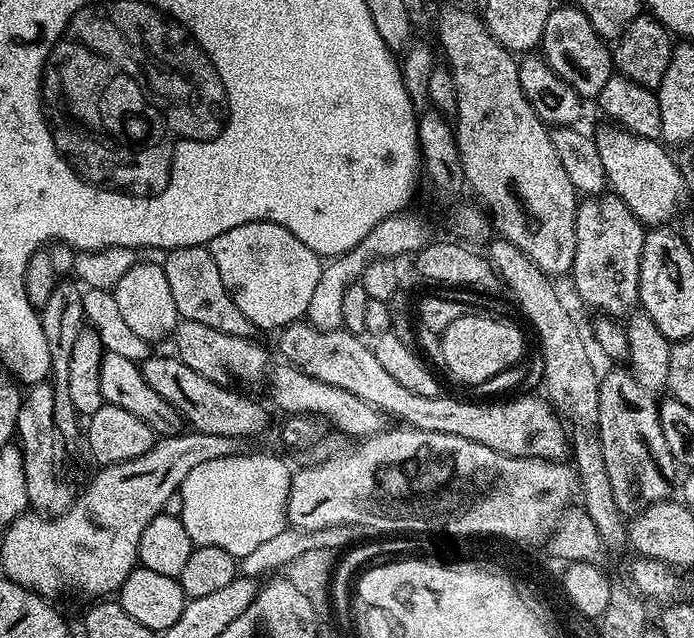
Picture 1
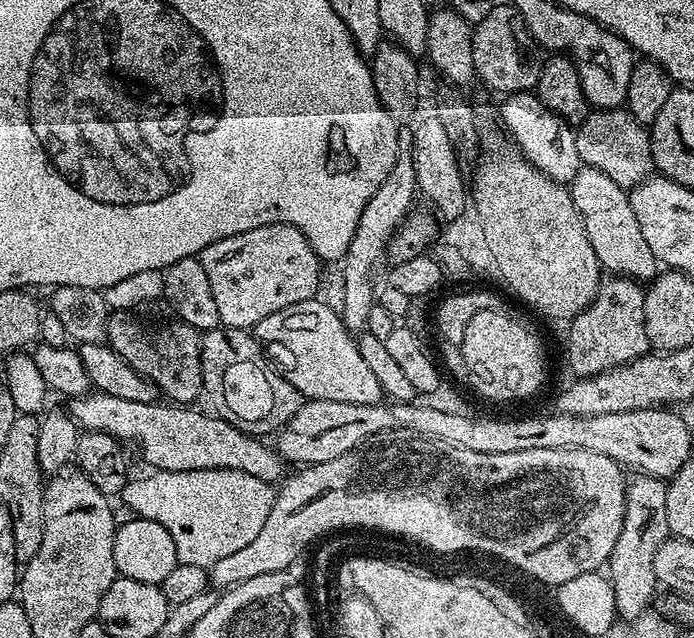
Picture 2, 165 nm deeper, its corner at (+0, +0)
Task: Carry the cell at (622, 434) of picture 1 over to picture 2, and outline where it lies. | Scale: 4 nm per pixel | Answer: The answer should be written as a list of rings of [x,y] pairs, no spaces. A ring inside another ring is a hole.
[[[633,471],[625,479],[622,534],[618,534],[618,542],[614,542],[614,550],[606,565],[606,575],[614,590],[616,614],[621,621],[637,620],[643,612],[649,611],[652,595],[653,600],[657,595],[658,585],[652,563],[658,546],[662,546],[662,542],[670,536],[666,518],[667,493],[668,485],[661,477]]]

